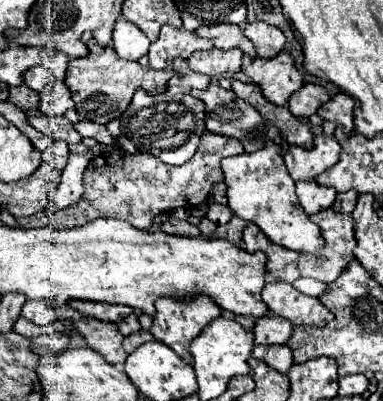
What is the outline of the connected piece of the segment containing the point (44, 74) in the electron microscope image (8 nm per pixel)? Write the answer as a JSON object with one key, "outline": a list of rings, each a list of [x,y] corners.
{"outline":[[[33,66],[31,70],[27,70],[27,72],[23,74],[25,84],[27,84],[31,90],[35,90],[35,92],[41,92],[41,88],[45,88],[47,78],[49,78],[49,72],[47,72],[43,66]]]}

